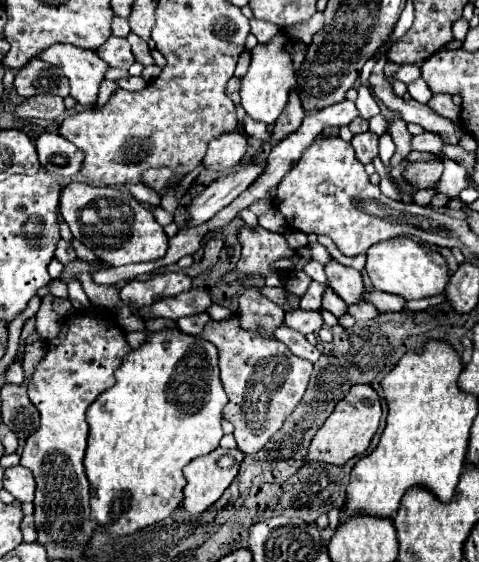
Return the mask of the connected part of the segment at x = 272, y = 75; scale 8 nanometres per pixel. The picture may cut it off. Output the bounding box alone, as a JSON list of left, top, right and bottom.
[240,34,296,126]

